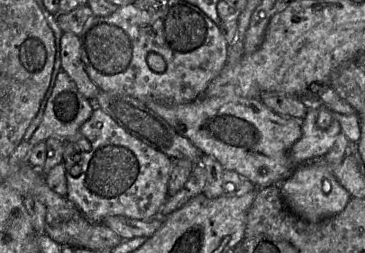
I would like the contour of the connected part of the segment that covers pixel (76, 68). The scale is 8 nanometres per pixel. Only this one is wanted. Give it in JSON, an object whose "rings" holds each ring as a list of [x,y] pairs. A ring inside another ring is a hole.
{"rings":[[[63,32],[60,46],[61,70],[68,74],[85,98],[94,100],[100,89],[91,81],[84,69],[79,37],[71,32]]]}

